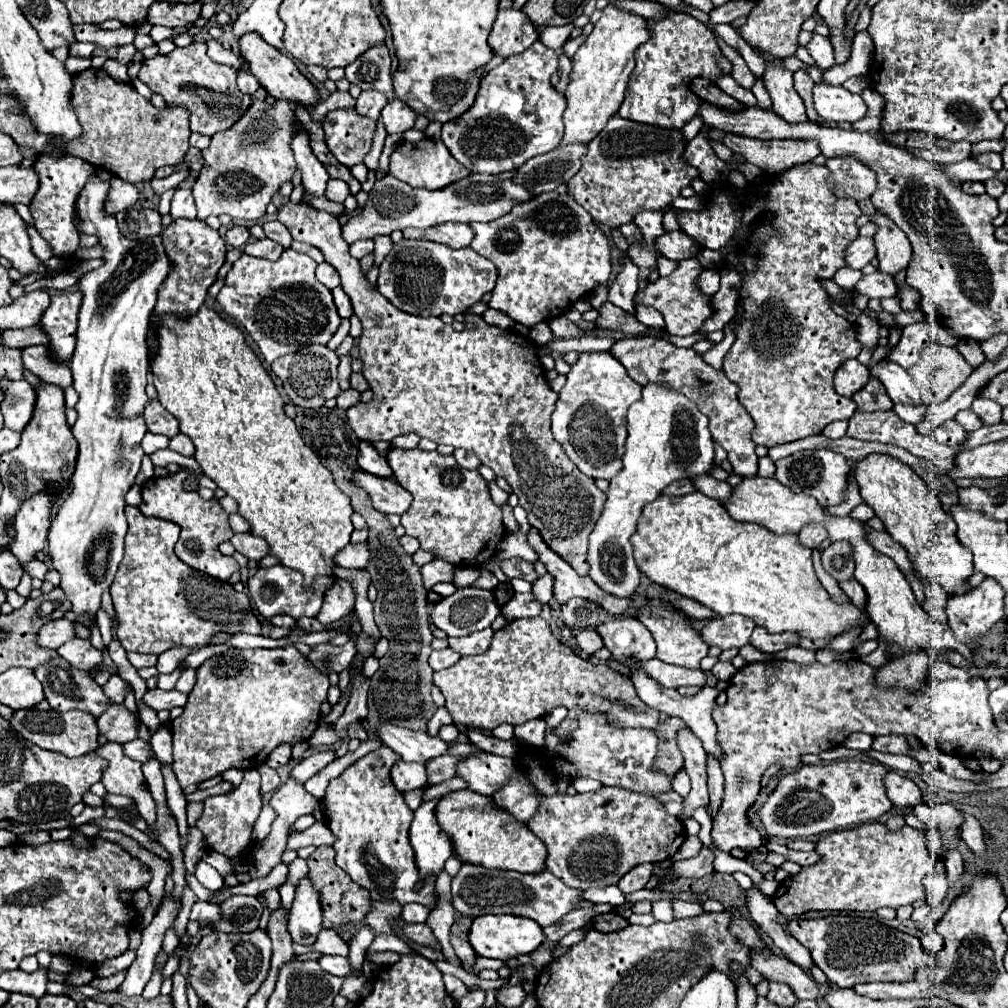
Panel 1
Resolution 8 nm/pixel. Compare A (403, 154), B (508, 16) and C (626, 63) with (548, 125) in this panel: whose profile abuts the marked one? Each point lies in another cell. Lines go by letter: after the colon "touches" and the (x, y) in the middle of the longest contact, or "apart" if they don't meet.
A: touches (453, 156)
B: touches (522, 50)
C: touches (562, 119)

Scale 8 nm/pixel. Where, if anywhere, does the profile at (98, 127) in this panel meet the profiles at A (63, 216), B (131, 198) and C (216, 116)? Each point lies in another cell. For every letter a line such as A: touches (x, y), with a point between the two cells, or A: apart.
A: touches (83, 160)
B: touches (126, 180)
C: touches (186, 109)

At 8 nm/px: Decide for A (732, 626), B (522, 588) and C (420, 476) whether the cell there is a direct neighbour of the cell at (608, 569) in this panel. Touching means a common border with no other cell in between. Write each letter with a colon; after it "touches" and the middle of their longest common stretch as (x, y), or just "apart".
A: apart
B: apart
C: apart

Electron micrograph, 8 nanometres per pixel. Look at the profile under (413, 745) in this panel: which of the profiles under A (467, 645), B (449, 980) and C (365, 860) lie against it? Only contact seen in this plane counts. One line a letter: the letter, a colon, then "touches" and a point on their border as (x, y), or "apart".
A: apart
B: apart
C: touches (393, 750)

